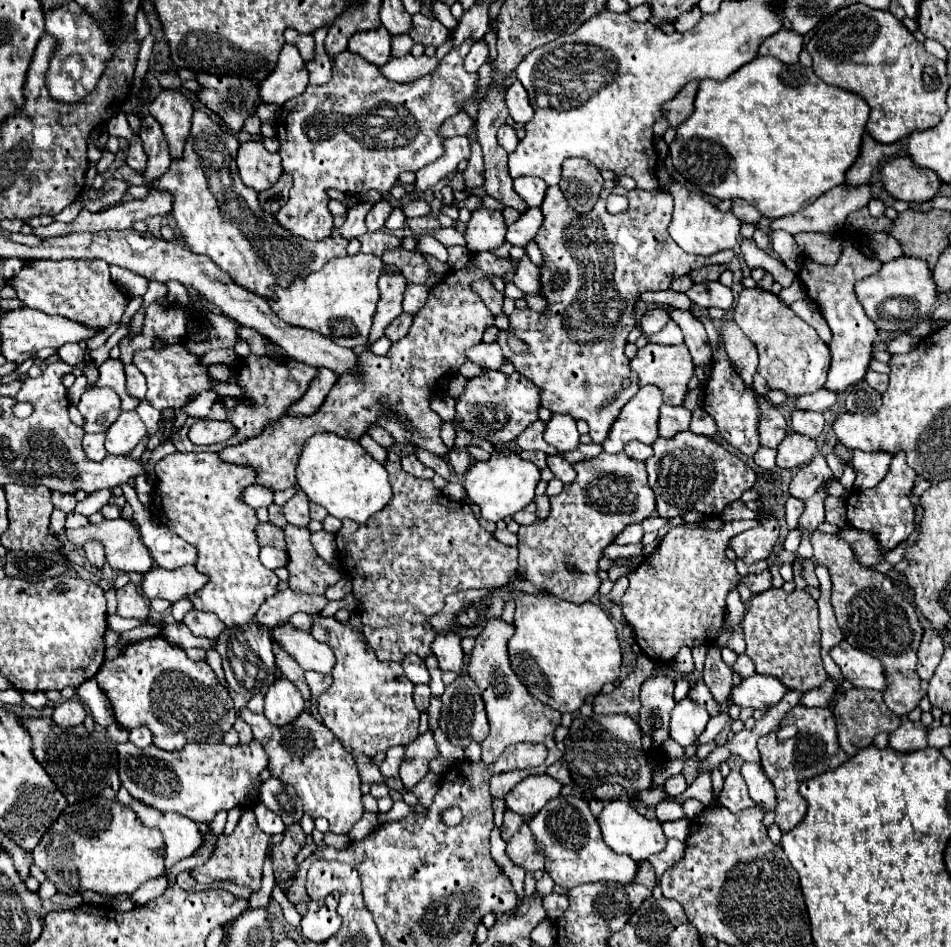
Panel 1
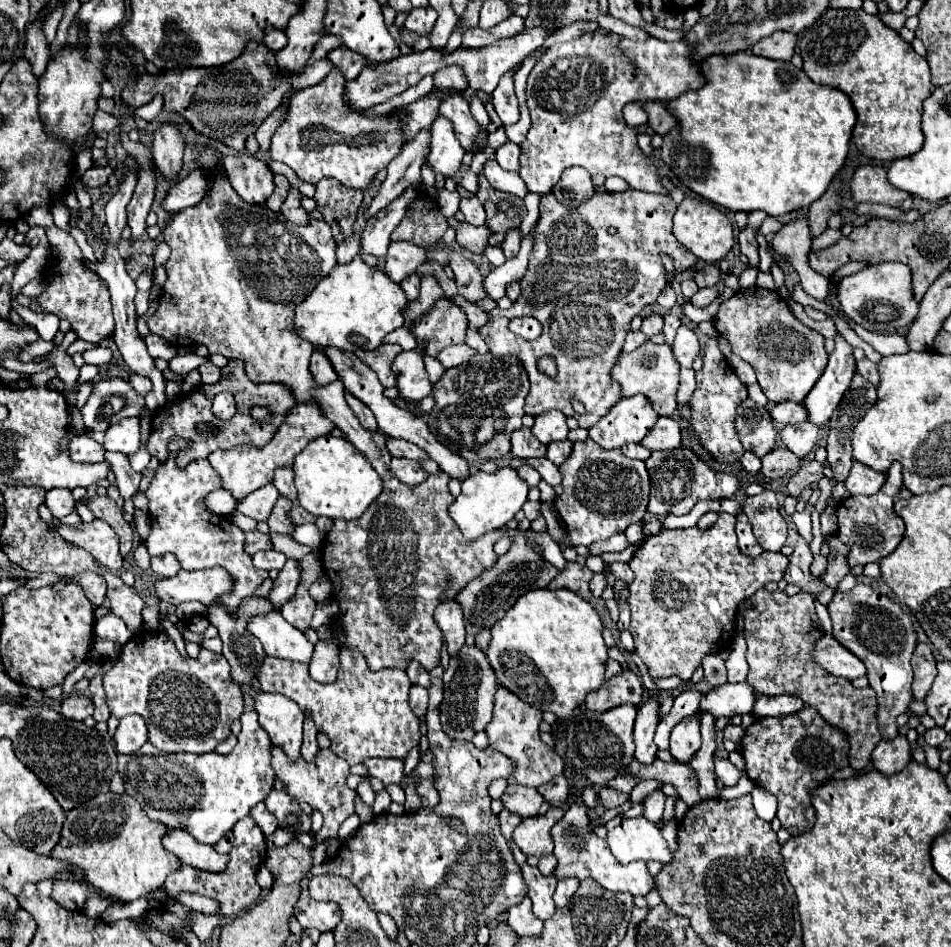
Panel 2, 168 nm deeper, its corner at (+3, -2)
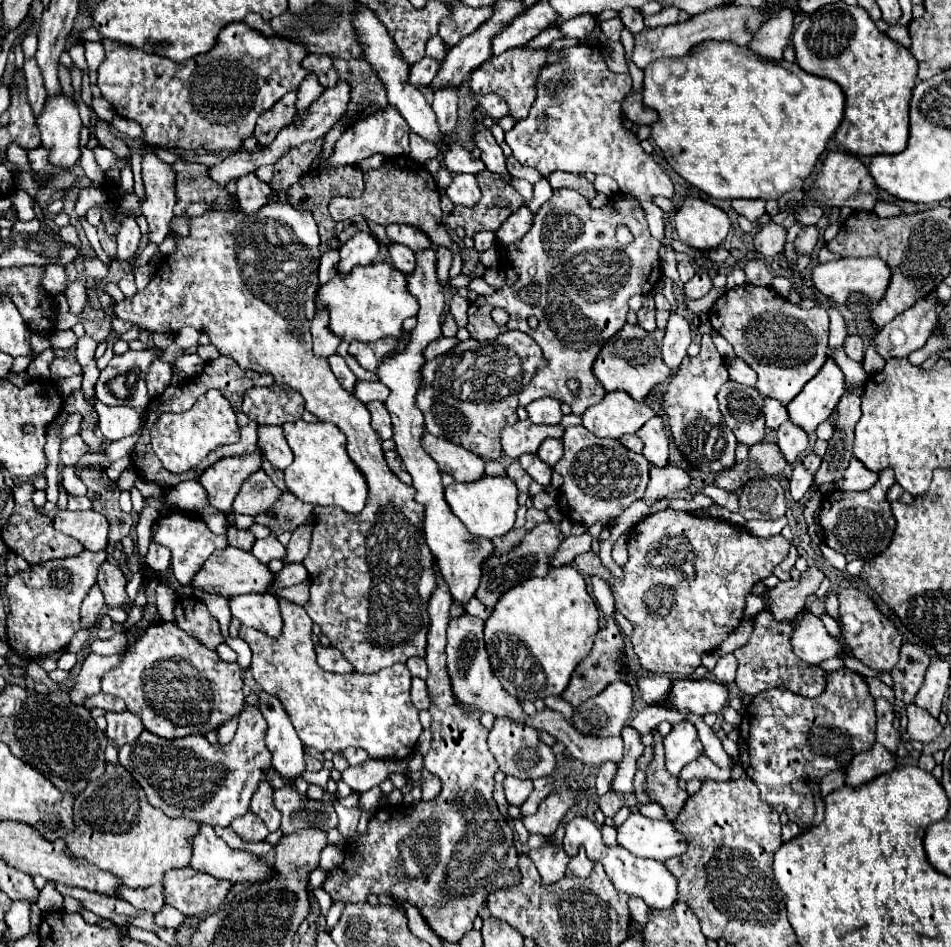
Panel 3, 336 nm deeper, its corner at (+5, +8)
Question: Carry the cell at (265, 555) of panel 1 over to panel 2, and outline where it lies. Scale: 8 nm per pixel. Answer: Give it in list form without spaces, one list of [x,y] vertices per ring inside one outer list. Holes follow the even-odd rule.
[[[267,550],[267,552],[257,552],[257,554],[253,556],[253,564],[255,564],[257,568],[261,568],[261,570],[273,570],[273,568],[281,570],[281,568],[285,566],[285,562],[287,562],[285,554],[277,552],[277,550]]]

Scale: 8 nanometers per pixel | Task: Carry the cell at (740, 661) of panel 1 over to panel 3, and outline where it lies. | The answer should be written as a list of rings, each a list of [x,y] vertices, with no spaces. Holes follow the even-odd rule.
[[[727,654],[723,658],[717,660],[715,668],[713,668],[713,676],[723,682],[723,684],[729,684],[735,680],[735,672],[737,672],[737,660],[733,654]]]

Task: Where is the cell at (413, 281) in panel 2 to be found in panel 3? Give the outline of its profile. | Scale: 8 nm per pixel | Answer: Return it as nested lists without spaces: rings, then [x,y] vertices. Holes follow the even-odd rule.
[[[389,242],[389,256],[391,256],[391,262],[397,270],[401,270],[403,274],[411,274],[413,268],[415,268],[415,254],[411,252],[411,248],[403,246],[403,244],[391,244]]]

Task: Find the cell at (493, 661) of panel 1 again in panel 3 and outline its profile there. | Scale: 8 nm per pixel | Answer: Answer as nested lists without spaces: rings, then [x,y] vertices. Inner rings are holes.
[[[507,718],[495,720],[495,726],[489,732],[489,750],[495,756],[499,768],[507,776],[535,780],[535,778],[541,778],[541,776],[549,776],[555,768],[555,754],[551,752],[551,748],[547,744],[543,744],[539,740],[537,732],[529,726],[515,724],[513,720],[507,720]]]

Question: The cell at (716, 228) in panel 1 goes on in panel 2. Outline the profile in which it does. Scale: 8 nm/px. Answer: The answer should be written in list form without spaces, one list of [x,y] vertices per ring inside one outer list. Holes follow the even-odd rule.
[[[683,198],[683,202],[677,206],[677,212],[673,218],[673,236],[689,252],[693,252],[697,258],[701,258],[705,262],[723,260],[727,256],[727,252],[731,250],[731,246],[735,244],[733,226],[731,226],[729,218],[713,204],[709,204],[705,200],[697,200],[697,198]]]

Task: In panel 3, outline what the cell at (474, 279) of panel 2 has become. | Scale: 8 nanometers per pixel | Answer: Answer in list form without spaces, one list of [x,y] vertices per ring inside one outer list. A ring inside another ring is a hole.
[[[407,154],[385,158],[381,168],[365,172],[365,182],[367,182],[367,188],[361,194],[361,198],[351,200],[345,206],[329,206],[329,214],[335,222],[347,220],[355,214],[361,214],[367,220],[381,224],[381,226],[389,226],[393,222],[411,224],[415,228],[421,228],[431,238],[431,242],[449,246],[453,252],[459,252],[459,246],[453,242],[453,238],[449,236],[447,228],[441,222],[443,212],[439,206],[437,184],[433,180],[433,176],[419,162],[415,162]]]

